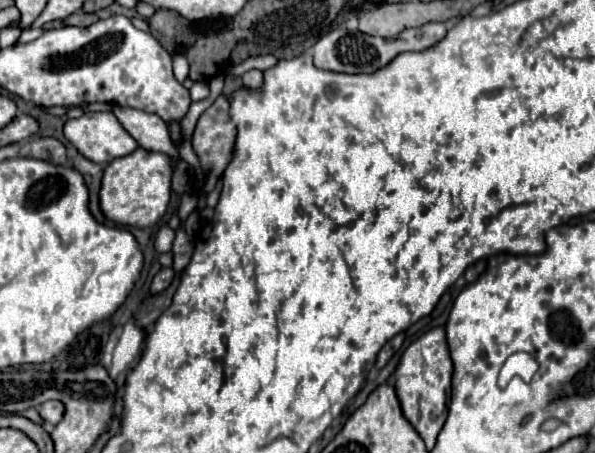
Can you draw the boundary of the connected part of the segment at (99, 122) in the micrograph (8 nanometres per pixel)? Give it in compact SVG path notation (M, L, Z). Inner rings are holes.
M91 112L67 120L65 138L89 160L109 164L135 150L135 140L125 132L113 112Z

